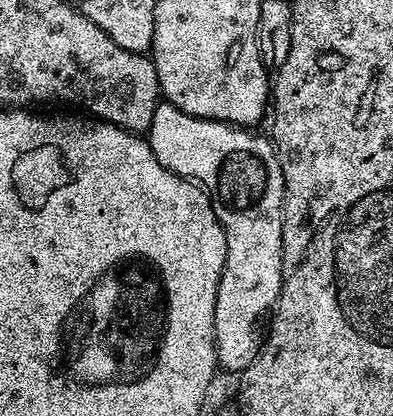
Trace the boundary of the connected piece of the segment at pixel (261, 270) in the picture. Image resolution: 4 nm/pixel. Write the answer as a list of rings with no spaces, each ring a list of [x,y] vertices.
[[[167,103],[156,106],[146,140],[164,169],[202,186],[205,194],[212,199],[214,220],[224,229],[228,240],[226,263],[214,303],[216,363],[221,370],[229,369],[230,372],[239,374],[248,369],[250,363],[254,363],[256,354],[260,351],[262,337],[261,334],[256,334],[256,328],[259,327],[264,312],[266,317],[275,306],[284,278],[284,176],[280,160],[277,159],[275,148],[267,136],[259,137],[251,128],[228,125],[225,121],[198,119]]]

